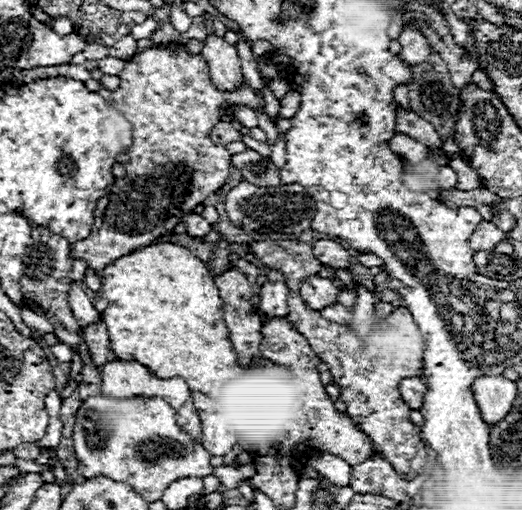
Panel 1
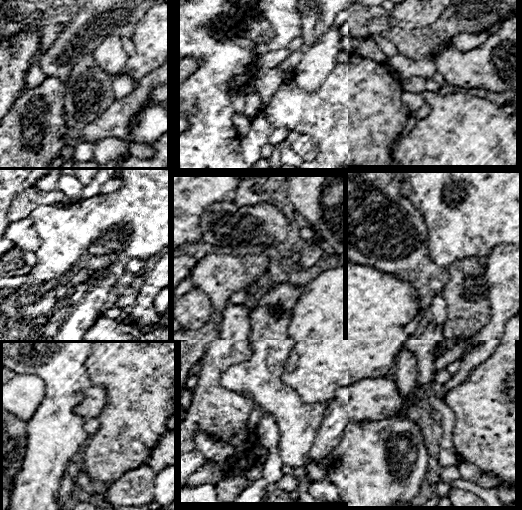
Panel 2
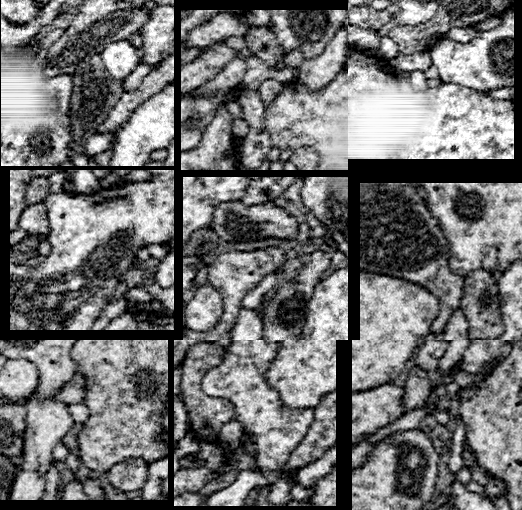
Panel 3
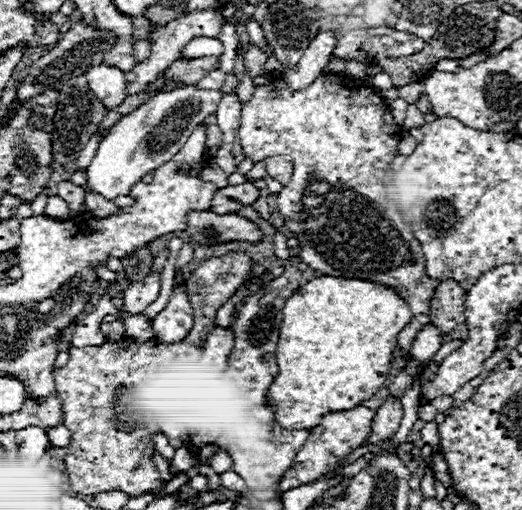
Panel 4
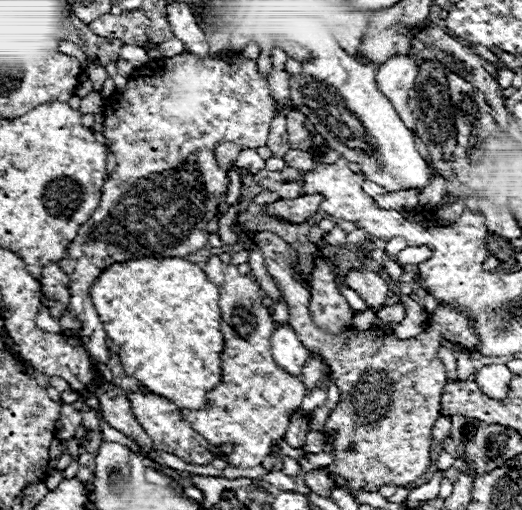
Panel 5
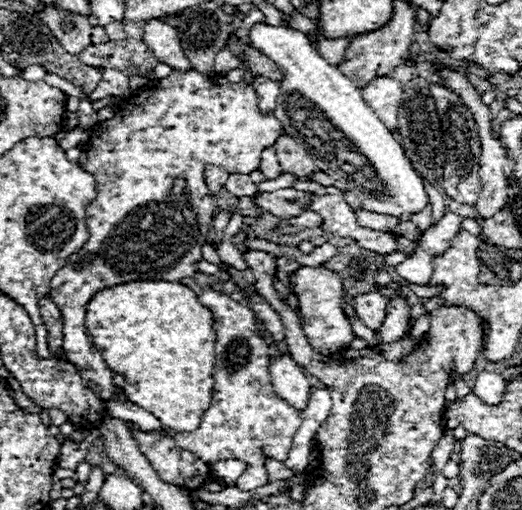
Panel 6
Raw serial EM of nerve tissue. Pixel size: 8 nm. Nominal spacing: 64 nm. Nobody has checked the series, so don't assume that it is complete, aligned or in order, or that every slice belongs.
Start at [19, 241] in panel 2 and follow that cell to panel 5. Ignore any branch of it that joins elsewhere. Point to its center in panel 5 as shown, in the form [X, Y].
[500, 220]

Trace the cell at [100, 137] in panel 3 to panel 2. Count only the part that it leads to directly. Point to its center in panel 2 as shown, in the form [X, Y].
[84, 152]

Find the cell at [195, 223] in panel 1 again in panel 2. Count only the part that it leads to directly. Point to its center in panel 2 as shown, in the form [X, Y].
[309, 255]

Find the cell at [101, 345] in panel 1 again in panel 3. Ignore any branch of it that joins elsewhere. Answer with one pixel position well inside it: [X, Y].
[417, 389]

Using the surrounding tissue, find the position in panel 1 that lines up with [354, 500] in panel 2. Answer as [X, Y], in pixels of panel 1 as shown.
[142, 486]

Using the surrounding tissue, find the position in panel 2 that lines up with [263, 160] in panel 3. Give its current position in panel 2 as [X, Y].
[261, 149]

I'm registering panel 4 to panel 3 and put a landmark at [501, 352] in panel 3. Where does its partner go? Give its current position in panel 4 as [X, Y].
[477, 374]

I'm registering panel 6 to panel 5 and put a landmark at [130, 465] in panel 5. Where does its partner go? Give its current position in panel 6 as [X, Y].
[132, 492]

